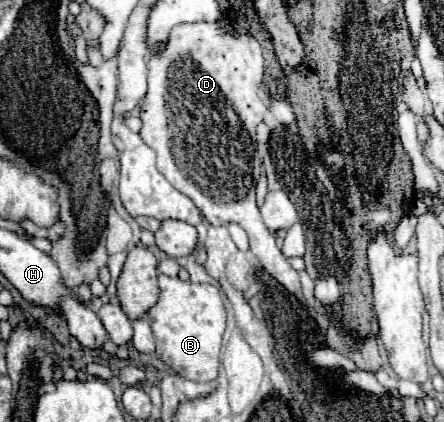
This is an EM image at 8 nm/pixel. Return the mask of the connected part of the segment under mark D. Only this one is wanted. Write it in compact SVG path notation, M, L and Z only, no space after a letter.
M192 23L174 27L164 49L152 55L148 61L150 75L148 93L140 111L140 137L158 153L158 169L164 173L164 177L180 193L188 195L194 201L206 223L242 225L250 237L252 253L258 257L260 265L290 293L300 293L298 273L290 267L286 257L276 247L276 241L262 223L260 211L256 207L256 183L262 173L262 159L256 153L256 125L268 111L260 91L264 69L262 65L262 47L252 35L222 35L216 23Z

